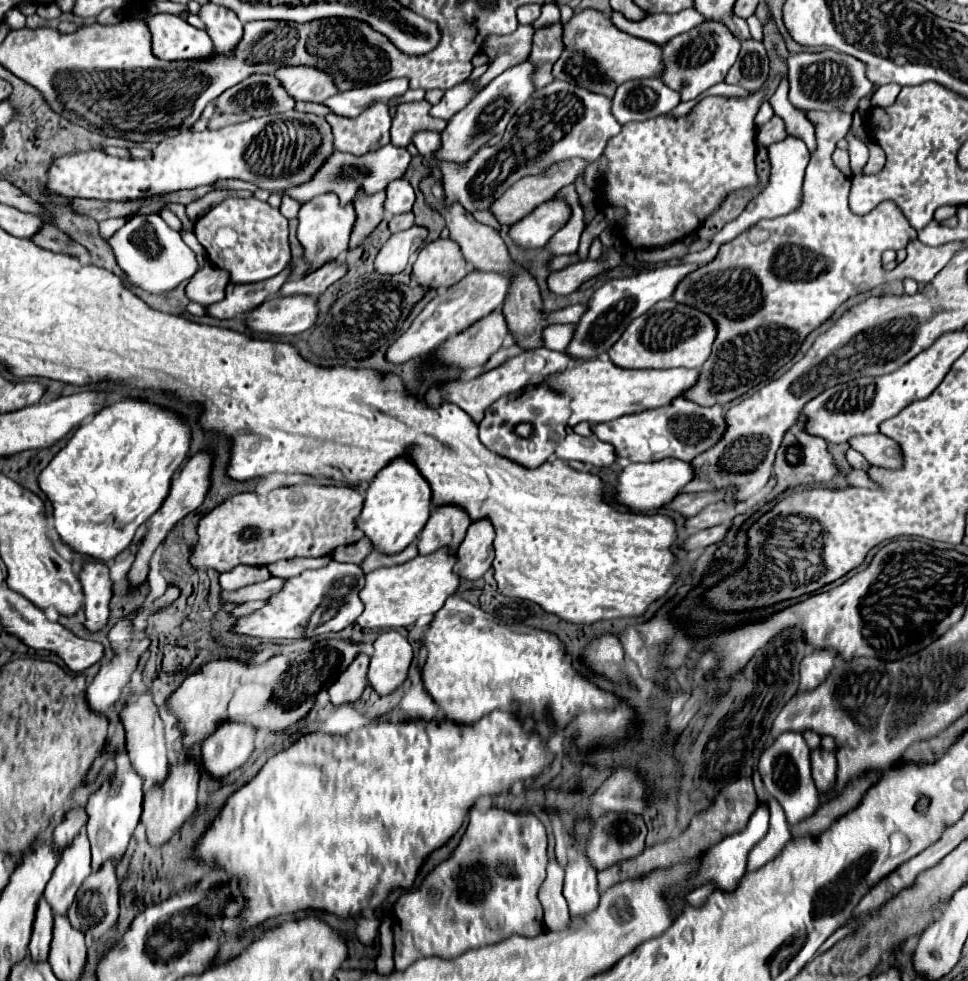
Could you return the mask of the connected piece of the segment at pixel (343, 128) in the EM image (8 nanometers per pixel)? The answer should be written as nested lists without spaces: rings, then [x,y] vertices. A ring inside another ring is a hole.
[[[373,104],[357,118],[345,118],[337,114],[327,114],[325,120],[333,128],[335,150],[363,156],[367,152],[379,150],[389,144],[391,114],[387,104]]]

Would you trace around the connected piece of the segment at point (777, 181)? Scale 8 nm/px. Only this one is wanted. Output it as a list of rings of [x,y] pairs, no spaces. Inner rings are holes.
[[[787,136],[785,140],[781,142],[775,142],[769,146],[769,158],[771,158],[771,180],[767,184],[767,188],[749,202],[749,206],[743,210],[743,214],[725,224],[725,228],[721,232],[715,234],[711,246],[707,250],[701,250],[697,254],[687,254],[685,258],[681,258],[681,262],[697,262],[697,264],[707,264],[715,258],[721,242],[731,242],[737,234],[749,230],[751,226],[755,226],[759,220],[763,218],[777,218],[777,216],[785,216],[793,210],[799,208],[799,204],[803,202],[803,176],[805,176],[805,168],[807,168],[807,162],[809,162],[809,156],[807,156],[807,146],[801,138],[795,138],[795,136]]]

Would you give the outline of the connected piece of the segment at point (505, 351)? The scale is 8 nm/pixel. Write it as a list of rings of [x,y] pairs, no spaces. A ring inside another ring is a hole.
[[[508,334],[505,338],[504,344],[495,354],[493,354],[493,356],[491,356],[488,362],[483,366],[480,374],[483,374],[494,369],[495,367],[503,364],[509,358],[519,355],[520,352],[525,352],[525,350],[516,345],[512,341],[511,335]]]

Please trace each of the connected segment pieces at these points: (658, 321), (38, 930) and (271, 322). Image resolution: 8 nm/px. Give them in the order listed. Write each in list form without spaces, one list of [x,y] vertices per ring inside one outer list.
[[[663,300],[627,326],[609,350],[609,358],[621,368],[701,368],[711,356],[715,338],[717,324],[709,314],[675,300]]]
[[[41,898],[33,922],[33,936],[29,942],[29,954],[33,960],[47,960],[49,944],[51,944],[51,928],[53,928],[53,912],[47,900]]]
[[[273,296],[245,316],[245,326],[255,334],[301,334],[315,324],[317,302],[309,296]]]

